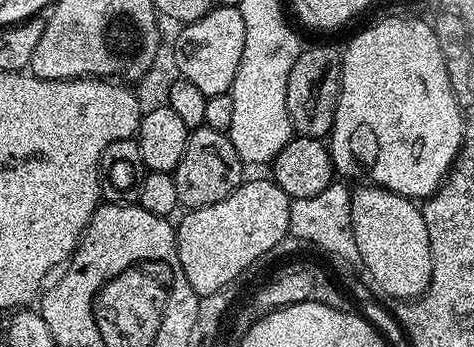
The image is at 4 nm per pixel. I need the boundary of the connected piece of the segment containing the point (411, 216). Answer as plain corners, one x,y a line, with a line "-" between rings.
356,188
351,192
352,228
360,251
362,267
367,268
368,274
375,279
374,287
379,292
381,290
385,295
392,296
392,301
406,302
419,299
431,281
431,243
422,207
416,201
409,200
406,196
398,196
384,188

